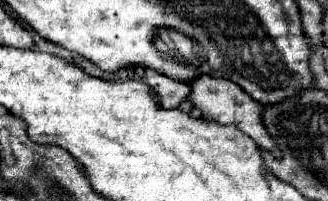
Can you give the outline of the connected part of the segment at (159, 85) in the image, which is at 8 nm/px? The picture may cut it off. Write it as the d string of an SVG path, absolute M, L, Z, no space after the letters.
M142 68L140 74L142 74L142 80L160 96L162 108L178 108L178 104L182 100L186 100L188 92L190 92L186 82L162 76L160 72L156 72L152 68Z

